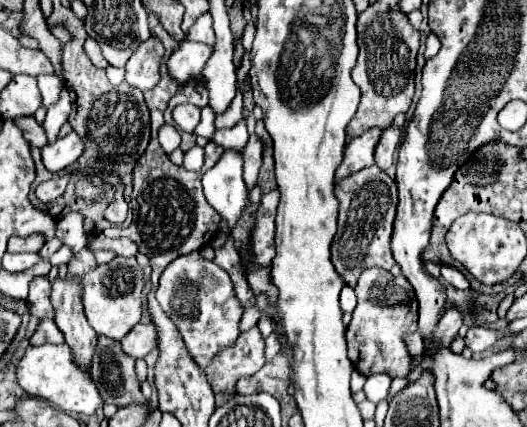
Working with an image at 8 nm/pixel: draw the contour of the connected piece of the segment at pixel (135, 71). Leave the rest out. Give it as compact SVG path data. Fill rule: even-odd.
M151 36L127 62L127 76L125 80L133 86L139 88L141 92L147 92L155 88L161 80L161 58L165 54L165 48L159 38Z

